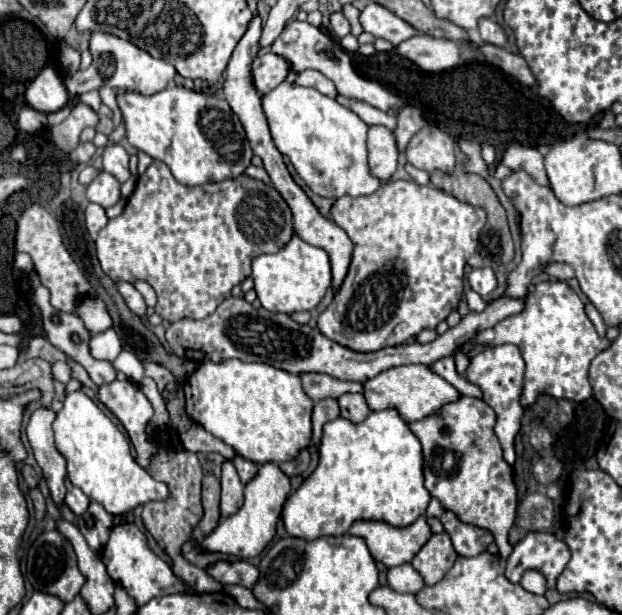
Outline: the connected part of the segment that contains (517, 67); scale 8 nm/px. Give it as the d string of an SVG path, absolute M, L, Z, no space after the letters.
M483 44L483 46L479 46L479 50L481 50L481 54L487 62L495 64L503 72L507 72L509 76L515 76L521 84L537 86L537 80L535 80L533 72L529 70L527 62L523 60L523 56L511 54L505 48L499 48L499 46L493 46L493 44Z

